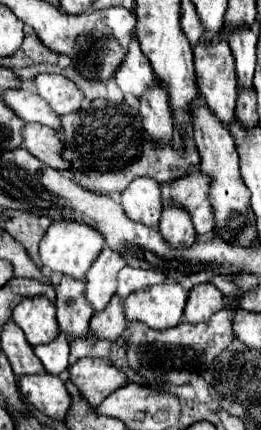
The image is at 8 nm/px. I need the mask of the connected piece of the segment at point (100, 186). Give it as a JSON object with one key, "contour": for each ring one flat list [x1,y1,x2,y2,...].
{"contour":[[93,100,77,112,61,116,59,138,63,140,63,160,73,168,73,180,89,192,101,196,111,196,123,192,137,176,147,176,159,184,177,180,183,176,189,166,199,162,193,140,187,136,181,152,175,152,173,146,157,146,149,140,141,126,139,114,125,102,105,102]]}

